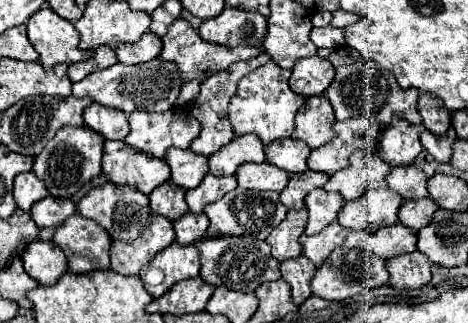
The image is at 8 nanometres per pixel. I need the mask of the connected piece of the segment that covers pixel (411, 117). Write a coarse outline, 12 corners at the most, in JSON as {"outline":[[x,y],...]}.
{"outline":[[351,47],[329,55],[337,121],[419,125],[419,89],[399,89]]}

